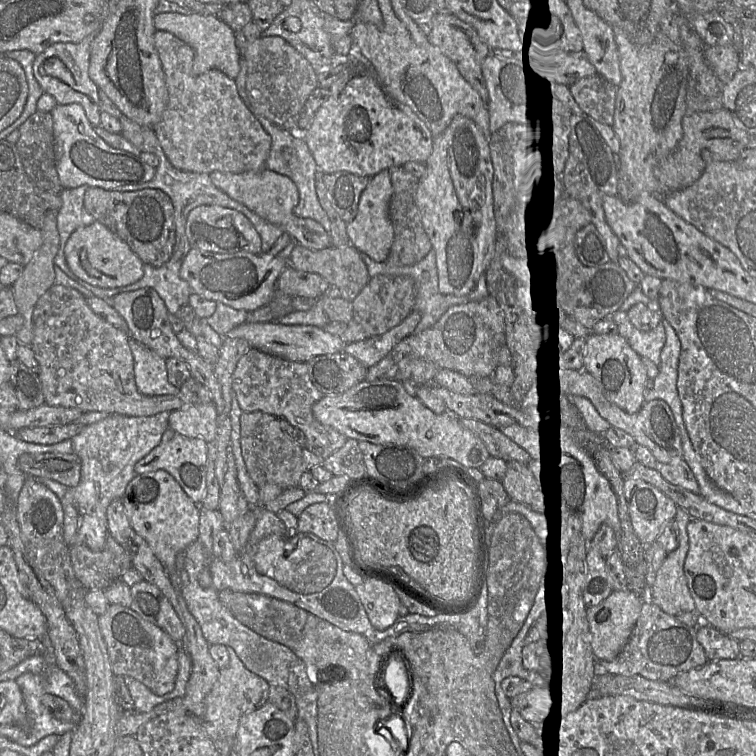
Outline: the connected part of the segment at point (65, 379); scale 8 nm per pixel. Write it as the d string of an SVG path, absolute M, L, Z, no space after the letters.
M54 284L38 300L33 312L33 340L31 348L39 363L38 376L42 384L45 404L78 408L82 412L103 411L125 416L152 416L192 405L198 383L192 376L175 395L146 396L139 392L134 377L134 359L129 348L130 336L94 313L87 299L78 291Z

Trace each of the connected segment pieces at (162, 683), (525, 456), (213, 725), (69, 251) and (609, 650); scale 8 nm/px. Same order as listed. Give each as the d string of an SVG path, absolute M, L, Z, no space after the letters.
M110 604L98 621L114 676L135 679L156 695L173 690L178 673L178 645L167 632L129 607L116 604Z
M460 418L460 423L480 438L490 456L506 462L531 461L531 455L505 436L500 429L473 418Z
M227 647L227 650L230 658L229 664L226 667L220 669L219 676L213 688L206 697L205 713L201 718L198 719L206 734L213 741L233 740L234 745L234 740L241 717L248 712L260 708L266 702L268 702L270 685L264 678L248 670L243 662L239 659L234 649L232 649L231 647Z
M98 221L71 234L65 246L65 258L74 274L101 288L124 287L137 282L144 274L144 263L128 244Z
M616 589L599 605L589 608L588 621L593 635L592 648L597 661L611 661L620 654L637 623L644 600L630 589Z

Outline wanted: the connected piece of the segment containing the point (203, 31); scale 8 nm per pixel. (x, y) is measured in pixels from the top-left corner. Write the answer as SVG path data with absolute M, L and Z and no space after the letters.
M177 12L159 13L153 18L156 30L167 31L187 43L195 52L192 65L194 75L201 75L210 69L218 69L231 79L240 72L240 51L236 42L236 32L220 18L192 12L189 15Z

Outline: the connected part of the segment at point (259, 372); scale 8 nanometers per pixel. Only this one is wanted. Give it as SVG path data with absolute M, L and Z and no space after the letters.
M250 348L238 361L232 375L232 389L237 401L244 412L261 411L276 418L283 418L293 426L299 428L306 437L305 448L325 459L340 449L347 441L347 437L330 426L326 426L315 419L312 407L324 394L312 383L307 363L294 362L280 358L256 348Z

